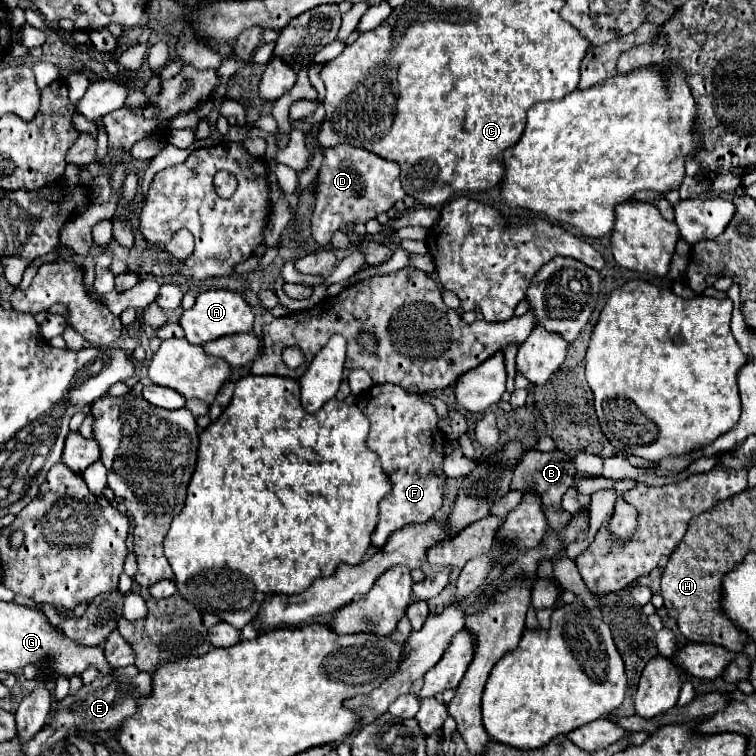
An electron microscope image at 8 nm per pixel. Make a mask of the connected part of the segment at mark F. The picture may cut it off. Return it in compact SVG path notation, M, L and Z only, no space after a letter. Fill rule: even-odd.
M376 384L356 398L356 406L370 420L370 434L368 434L366 446L370 450L376 450L376 454L380 456L382 468L390 476L390 482L392 482L392 492L380 502L380 522L372 534L372 546L384 548L390 534L394 534L396 530L402 530L410 524L428 522L442 506L442 494L444 494L444 486L446 486L444 472L442 472L444 434L438 428L438 414L434 410L434 406L430 402L422 402L416 394L410 394L410 392L402 390L400 386Z

